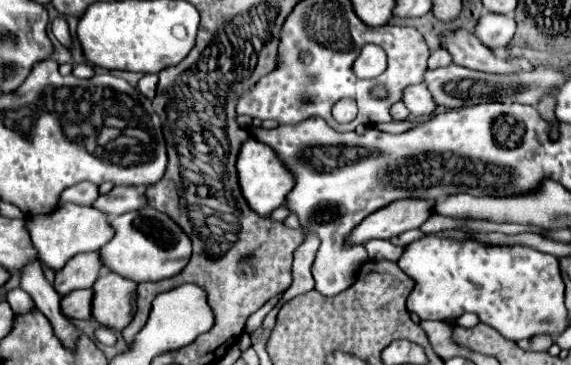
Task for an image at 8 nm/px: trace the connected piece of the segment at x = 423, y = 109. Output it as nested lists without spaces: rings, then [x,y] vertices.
[[[424,83],[406,87],[402,101],[412,115],[430,115],[436,109],[436,103],[434,103],[434,99]]]

